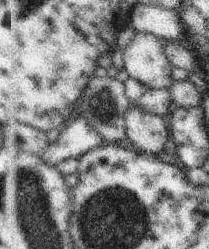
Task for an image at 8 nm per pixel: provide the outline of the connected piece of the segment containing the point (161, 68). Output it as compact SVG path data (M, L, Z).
M130 32L132 40L125 45L125 67L130 76L152 89L174 86L175 64L165 53L167 42L155 34Z

